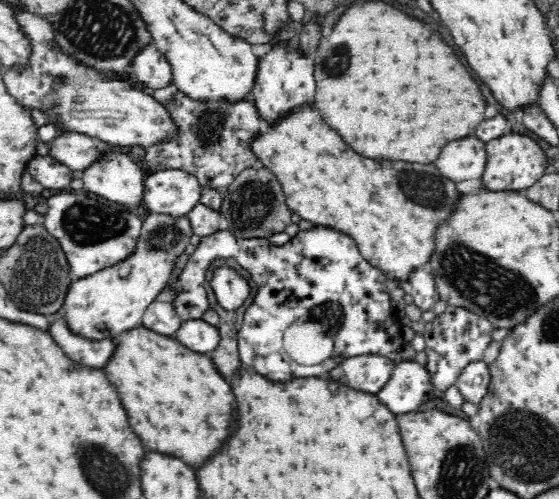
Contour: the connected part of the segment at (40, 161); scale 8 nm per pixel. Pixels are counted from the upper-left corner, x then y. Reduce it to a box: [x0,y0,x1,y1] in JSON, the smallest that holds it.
[27,156,82,191]

